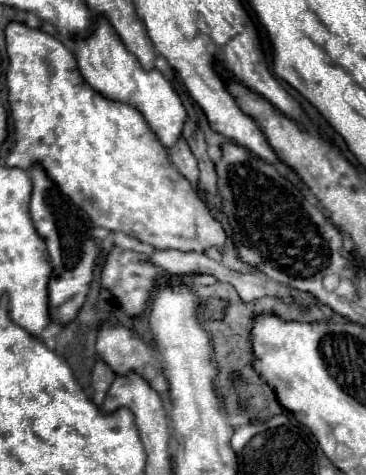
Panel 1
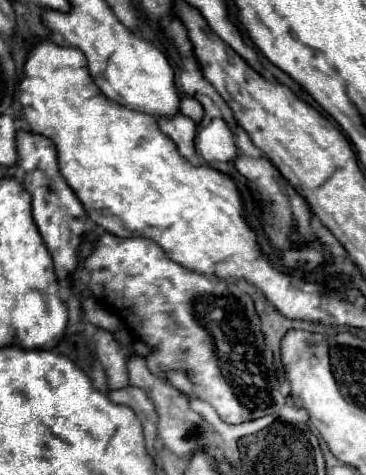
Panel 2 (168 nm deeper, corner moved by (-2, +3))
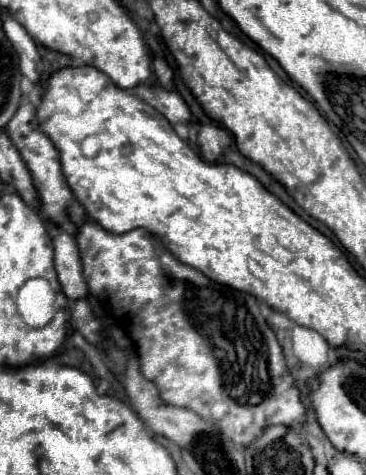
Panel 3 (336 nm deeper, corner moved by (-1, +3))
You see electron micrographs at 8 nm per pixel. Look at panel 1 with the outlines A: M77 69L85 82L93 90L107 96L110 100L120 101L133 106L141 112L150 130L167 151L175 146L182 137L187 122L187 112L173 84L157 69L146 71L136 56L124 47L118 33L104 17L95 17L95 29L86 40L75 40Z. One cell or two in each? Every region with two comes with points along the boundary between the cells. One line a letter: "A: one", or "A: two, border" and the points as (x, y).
A: one

